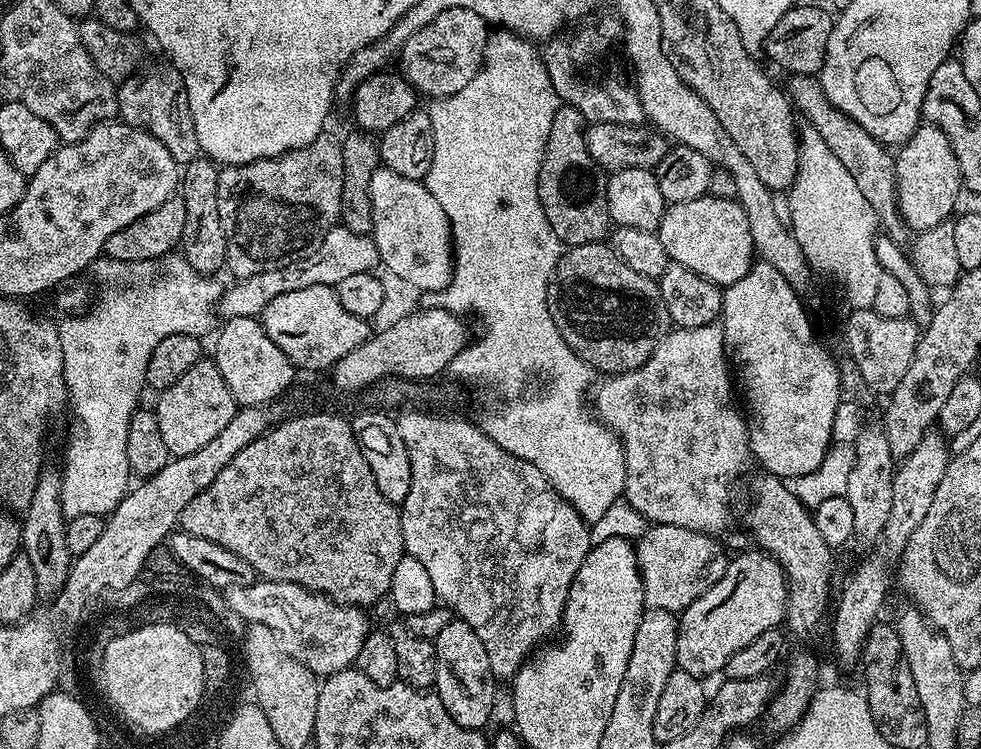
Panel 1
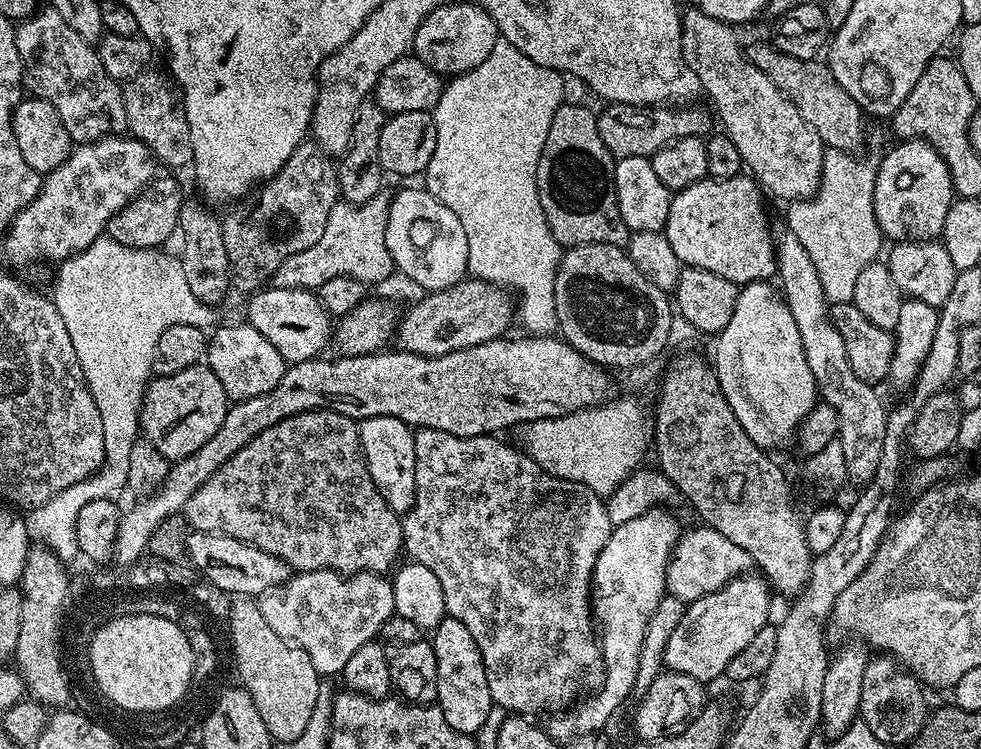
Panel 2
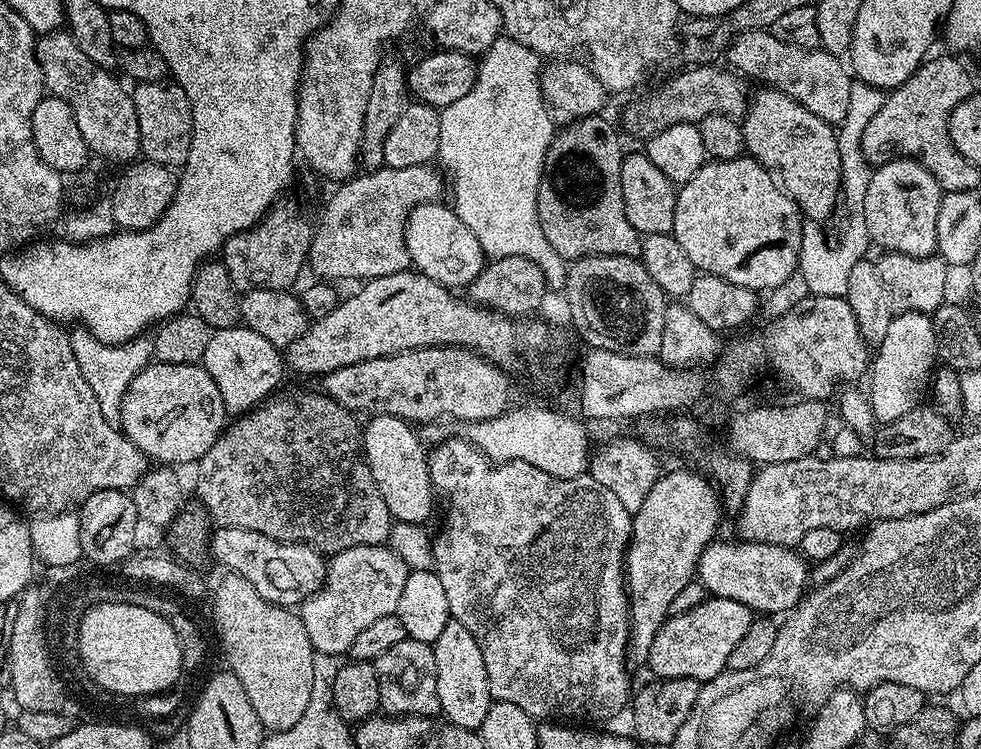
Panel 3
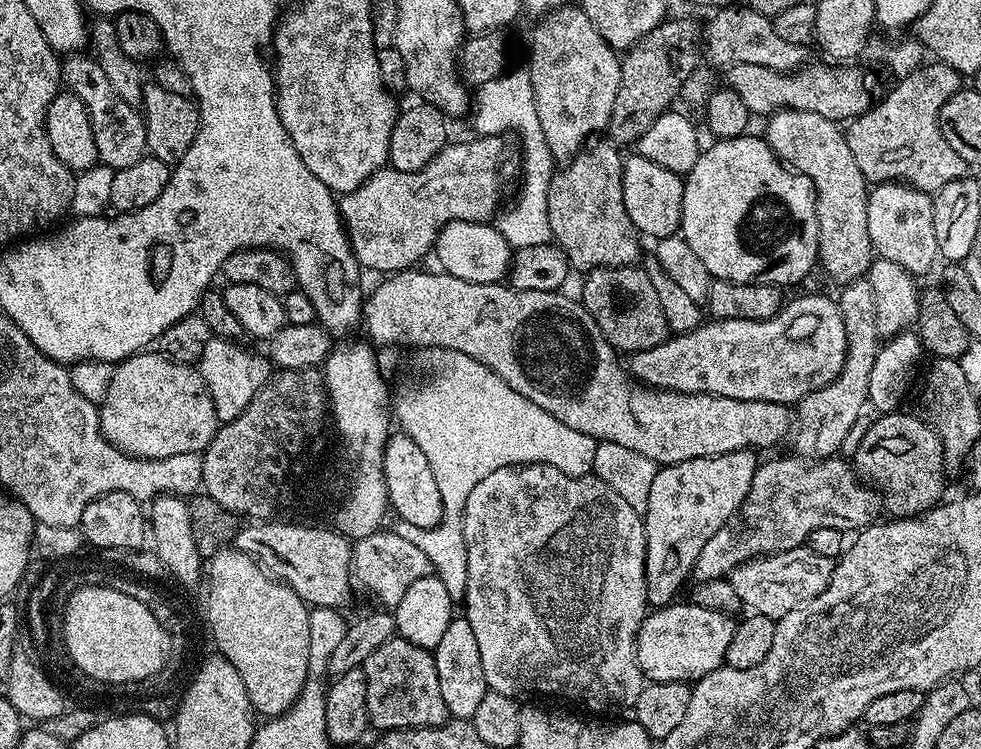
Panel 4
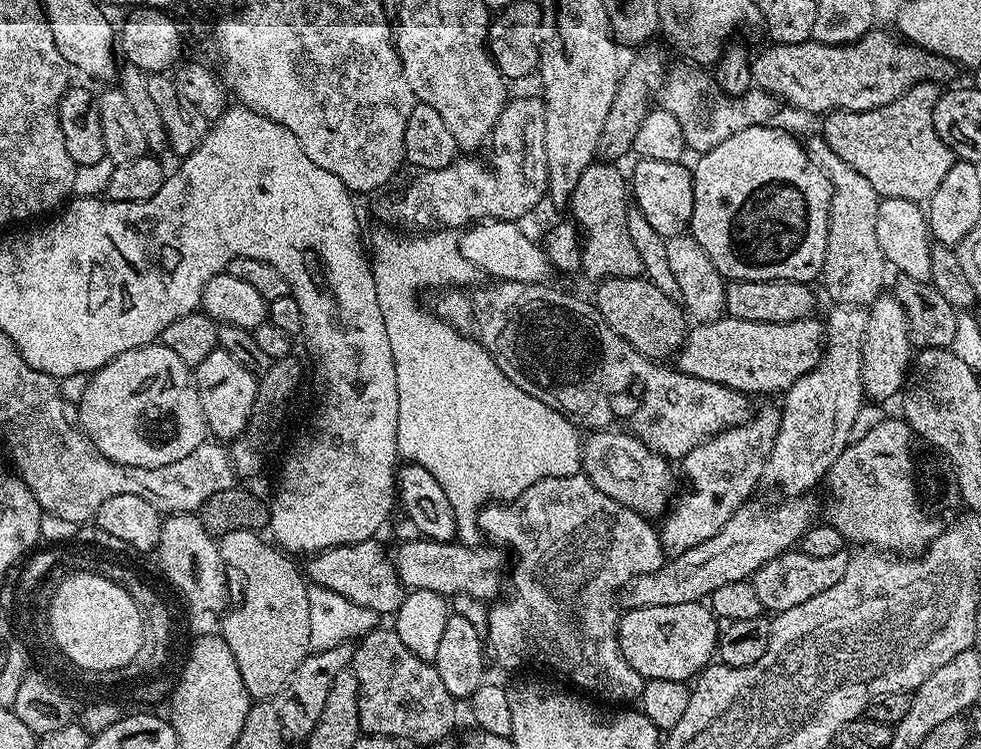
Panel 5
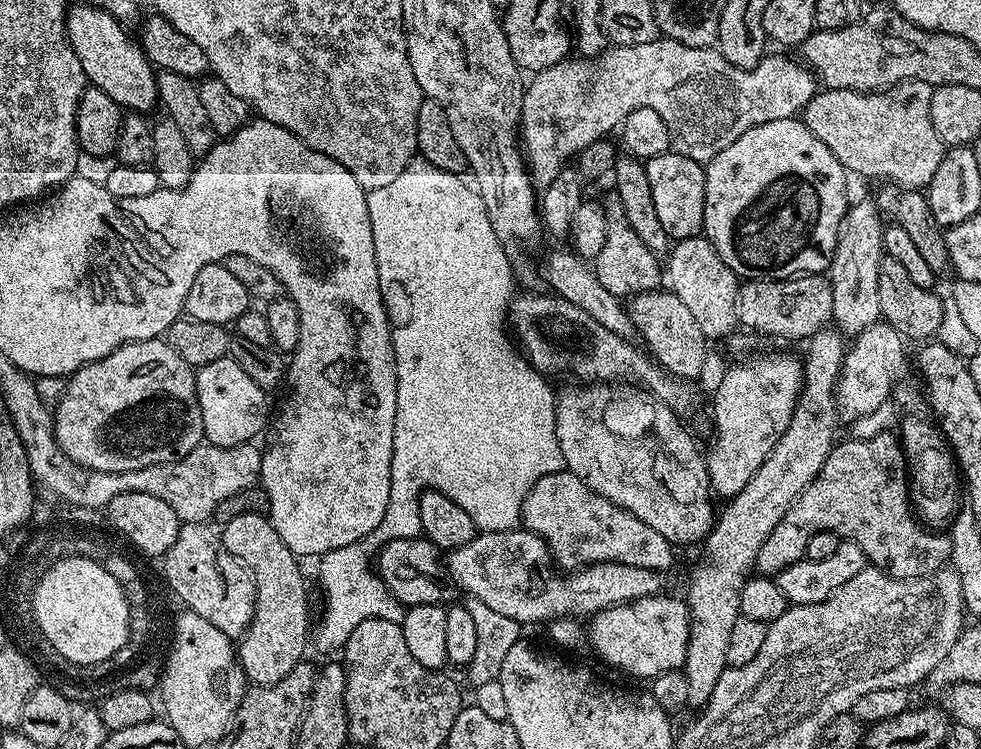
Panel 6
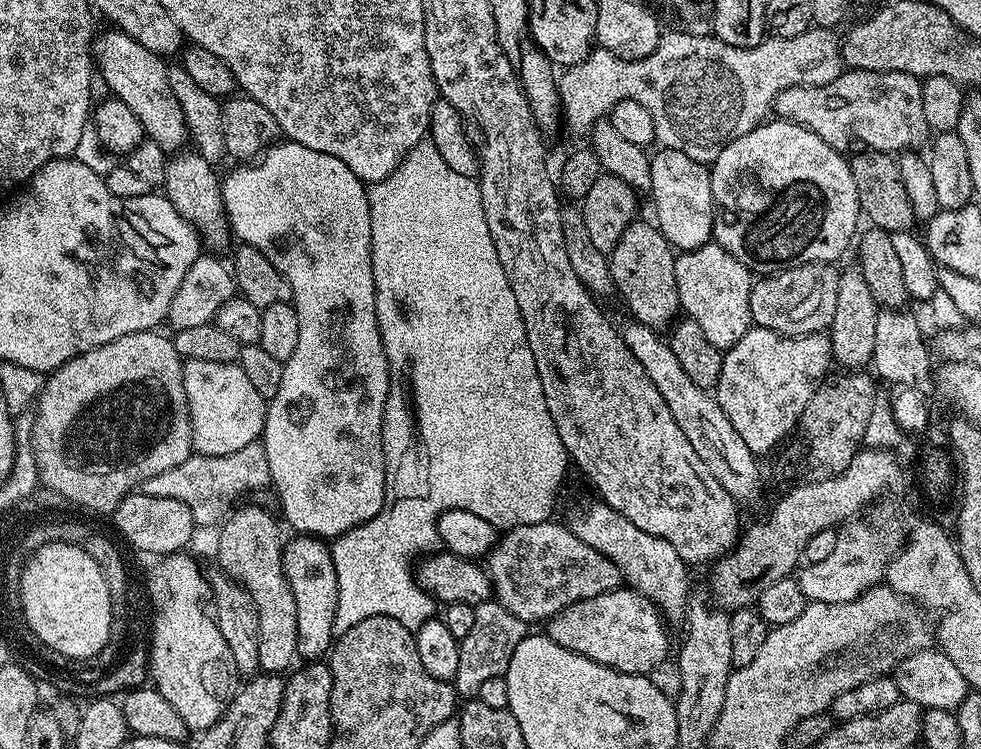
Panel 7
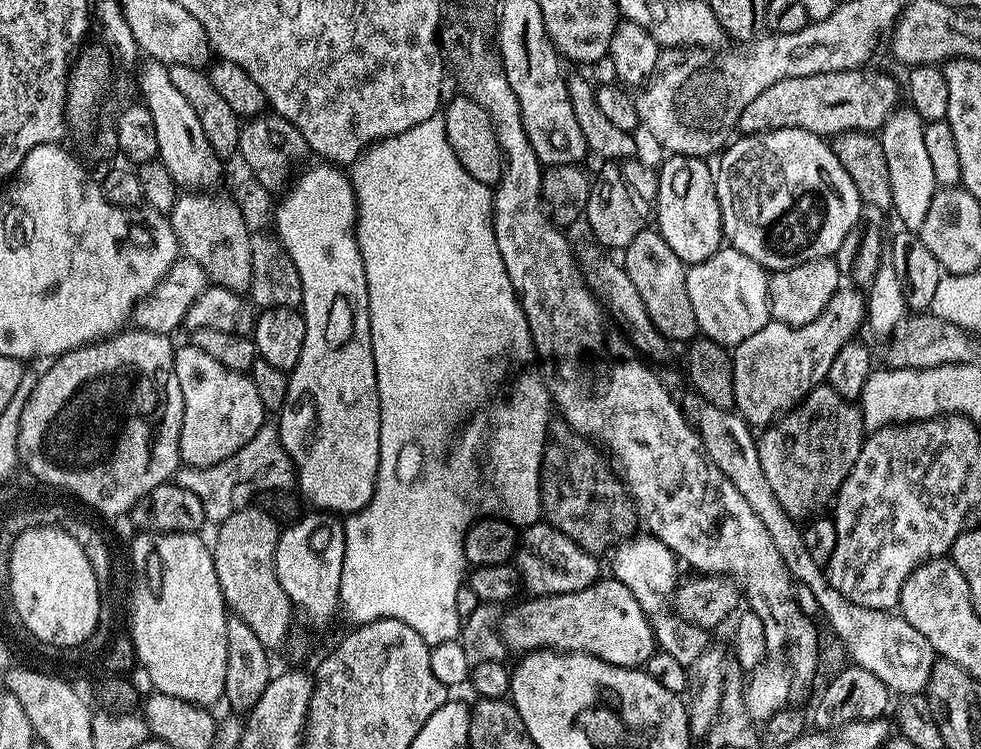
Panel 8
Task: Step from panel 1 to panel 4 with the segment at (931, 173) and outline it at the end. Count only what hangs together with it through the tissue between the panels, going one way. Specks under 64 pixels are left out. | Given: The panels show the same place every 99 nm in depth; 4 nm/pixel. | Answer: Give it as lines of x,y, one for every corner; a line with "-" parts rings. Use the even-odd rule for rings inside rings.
903,182
875,185
866,202
866,226
870,230
872,251
879,259
895,262
917,278
923,278
938,264
940,251
934,238
934,210
929,193

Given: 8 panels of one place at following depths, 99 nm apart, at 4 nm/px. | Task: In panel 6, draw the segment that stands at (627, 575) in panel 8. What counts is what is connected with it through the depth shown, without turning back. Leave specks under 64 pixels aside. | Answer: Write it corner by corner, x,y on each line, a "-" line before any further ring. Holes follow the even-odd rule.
567,470
546,474
536,480
524,499
522,524
527,531
547,542
553,561
564,570
602,562
657,570
665,570
672,564
673,545
662,538
658,530
646,526
646,522
634,518
634,514
602,498
602,494
590,490
586,482

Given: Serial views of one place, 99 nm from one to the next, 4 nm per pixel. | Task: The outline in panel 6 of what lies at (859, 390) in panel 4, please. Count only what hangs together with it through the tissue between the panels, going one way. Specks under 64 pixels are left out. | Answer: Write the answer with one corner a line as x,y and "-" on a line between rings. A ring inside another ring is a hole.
829,326
815,332
806,347
808,353
802,356
804,382
800,386
800,397
794,406
790,426
786,426
786,434
778,438
766,462
758,466
754,478
750,478
750,482
746,482
746,486
725,503
728,505
721,512
719,509
712,531
702,544
708,561
693,574
688,584
686,603
692,621
682,671
689,687
688,703
692,706
707,704
710,694
714,694
714,686
718,686
718,678
722,678
725,668
729,667
726,645
730,643
730,629
741,616
740,591
753,571
762,542
766,542
770,530
782,522
782,514
790,510
796,496
814,482
838,440
836,379
844,361
845,337
835,327

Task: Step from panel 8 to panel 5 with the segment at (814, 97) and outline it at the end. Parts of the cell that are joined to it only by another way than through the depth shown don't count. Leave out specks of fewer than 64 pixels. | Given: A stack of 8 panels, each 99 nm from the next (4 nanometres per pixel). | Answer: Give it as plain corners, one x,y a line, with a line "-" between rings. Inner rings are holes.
925,82
915,84
910,90
906,90
906,94
881,108
865,112
829,112
823,117
822,135
830,150
834,150
834,154
838,154
838,158
842,158
846,166
858,170
858,174
862,174
862,178
866,178
866,182
874,186
881,198
906,198
926,202
934,194
934,190
938,190
942,178
946,178
954,163
946,142
942,142
942,138
938,138
938,130
934,130
934,106
940,93
941,89
937,85

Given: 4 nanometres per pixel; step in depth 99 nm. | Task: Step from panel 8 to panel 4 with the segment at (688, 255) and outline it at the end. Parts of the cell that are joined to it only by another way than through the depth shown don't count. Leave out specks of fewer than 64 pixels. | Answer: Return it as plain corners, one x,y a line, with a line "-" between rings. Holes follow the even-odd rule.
639,154
629,155
625,159
622,198
626,214
630,214
630,222
634,222
641,237
652,236
651,239
657,241
679,233
683,193
681,173
666,170
666,166
658,166
658,162
650,162
650,158
642,158

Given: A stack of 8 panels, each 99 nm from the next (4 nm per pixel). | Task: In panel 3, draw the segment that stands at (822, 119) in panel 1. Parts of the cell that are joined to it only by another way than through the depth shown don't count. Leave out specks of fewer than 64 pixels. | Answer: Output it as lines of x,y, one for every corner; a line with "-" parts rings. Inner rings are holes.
756,28
753,32
742,33
728,45
726,60
749,81
761,80
761,85
785,92
806,110
810,110
810,114
830,125
839,126
846,118
846,110
850,110
853,77
841,57
832,56
821,47
790,46
790,42
782,42
782,38
774,38
771,30

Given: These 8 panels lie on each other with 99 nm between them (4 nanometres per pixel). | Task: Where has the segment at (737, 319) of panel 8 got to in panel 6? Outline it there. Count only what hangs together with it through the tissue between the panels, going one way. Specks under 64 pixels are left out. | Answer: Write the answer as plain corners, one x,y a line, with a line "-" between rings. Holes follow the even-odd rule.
701,234
675,241
666,259
668,264
666,260
662,276
666,281
667,291
675,294
690,309
690,315
698,321
702,334
712,342
722,339
723,336
731,337
731,332
738,328
736,303
741,281
734,274
734,270
730,270
730,266
722,262
708,237

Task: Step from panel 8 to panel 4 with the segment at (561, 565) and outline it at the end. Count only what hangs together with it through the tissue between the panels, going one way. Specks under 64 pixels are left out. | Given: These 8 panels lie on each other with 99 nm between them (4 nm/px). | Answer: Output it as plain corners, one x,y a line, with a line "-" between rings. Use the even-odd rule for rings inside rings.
789,454
781,460
768,460
765,464
763,461
757,467
742,506
738,506
726,526
702,546
702,554
698,554
694,565
695,579
723,580
748,560
801,547
814,530
833,528
845,534
855,533
867,528
881,512
882,501
875,487
857,476
855,467
847,459
813,462
-
381,530
355,541
350,552
350,572
355,587
357,584
362,591
369,592
380,603
377,605
392,610
398,602
402,602
402,594
406,594
413,582
433,575
434,569
430,558
413,543
406,542
391,530

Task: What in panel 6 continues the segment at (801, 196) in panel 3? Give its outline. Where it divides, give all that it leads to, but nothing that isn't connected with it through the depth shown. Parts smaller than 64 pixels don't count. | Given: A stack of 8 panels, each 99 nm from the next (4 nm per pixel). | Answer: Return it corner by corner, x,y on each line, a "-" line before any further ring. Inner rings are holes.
871,199
860,200
849,207
840,223
838,242
832,255
832,265
826,273
832,283
834,310
832,320
845,337
855,338
860,332
881,319
878,294
878,270
884,259
884,229
882,217

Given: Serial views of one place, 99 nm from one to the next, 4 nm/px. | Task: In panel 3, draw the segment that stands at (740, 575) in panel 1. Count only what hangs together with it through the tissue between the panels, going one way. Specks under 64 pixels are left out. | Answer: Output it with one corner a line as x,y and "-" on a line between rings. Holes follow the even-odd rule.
712,596
701,604
685,612
669,615
668,619
654,634
654,644
646,665
653,677
669,680
670,678
694,678
698,681
712,680
728,666
730,653
734,646
750,630
754,619
752,609
742,602
730,598

